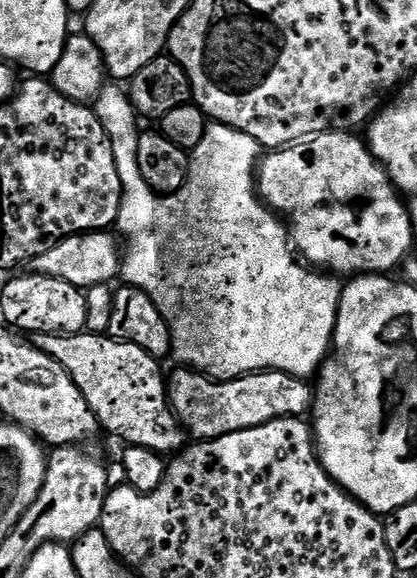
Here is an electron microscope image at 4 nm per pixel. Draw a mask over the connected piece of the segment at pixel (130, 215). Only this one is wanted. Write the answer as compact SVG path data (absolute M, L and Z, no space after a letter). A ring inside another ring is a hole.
M106 83L102 89L99 90L97 97L92 101L92 108L95 115L102 120L102 126L104 131L108 135L108 143L112 143L112 155L116 158L116 171L120 174L120 187L122 188L122 198L120 199L120 211L118 212L118 220L116 222L117 232L120 234L120 241L124 248L121 250L120 256L122 258L122 268L120 270L120 277L125 284L135 285L140 291L144 291L148 295L148 299L152 299L152 303L156 303L156 307L160 311L160 315L164 315L164 319L168 323L170 328L170 334L172 335L172 357L173 360L178 360L183 366L191 369L197 369L199 373L205 373L207 377L212 377L216 381L231 381L237 377L242 377L245 373L261 373L263 371L273 371L275 373L287 373L293 377L300 377L303 379L310 379L317 374L318 370L322 368L322 362L326 360L333 344L334 344L334 328L336 327L336 315L338 314L338 298L340 296L340 281L337 276L331 275L326 271L315 271L313 268L307 267L296 256L296 250L290 239L290 230L287 222L283 220L279 214L275 213L273 209L269 208L265 201L258 196L258 190L256 188L256 174L260 164L260 158L263 156L264 150L261 145L258 144L256 139L252 139L252 135L244 135L244 131L236 131L232 127L227 125L220 125L217 123L207 124L206 136L207 139L193 150L192 153L192 184L189 186L190 197L182 197L183 195L159 195L151 189L149 183L147 183L140 175L140 163L138 162L138 156L136 155L136 147L138 146L138 135L140 132L140 118L138 112L134 109L134 104L130 102L129 92L121 84L118 83Z

